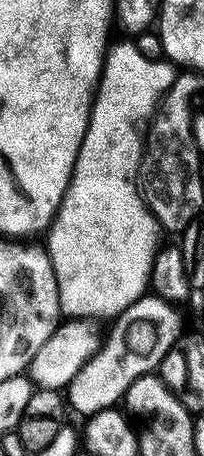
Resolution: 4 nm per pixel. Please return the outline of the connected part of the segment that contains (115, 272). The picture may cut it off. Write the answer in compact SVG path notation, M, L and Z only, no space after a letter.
M114 41L106 49L105 65L101 68L101 79L97 81L97 93L93 96L93 111L87 132L83 136L67 192L47 231L47 261L57 281L62 315L69 320L113 320L129 305L144 297L150 289L151 268L162 241L160 238L163 237L163 231L157 225L157 217L139 193L138 178L147 120L152 119L157 105L171 88L179 70L168 60L143 56L136 41L125 41L129 42Z

